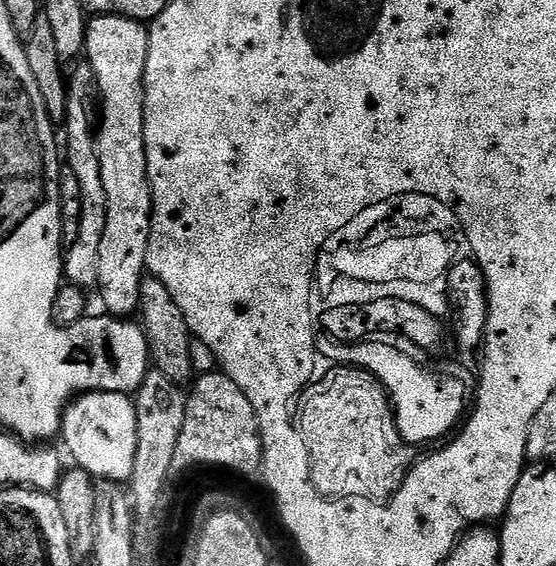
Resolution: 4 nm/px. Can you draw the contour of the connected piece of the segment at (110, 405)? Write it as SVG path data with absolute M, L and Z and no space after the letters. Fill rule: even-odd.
M100 390L75 397L62 412L61 438L67 452L74 457L73 465L77 469L88 471L98 480L115 484L129 483L136 454L136 408L127 395Z

